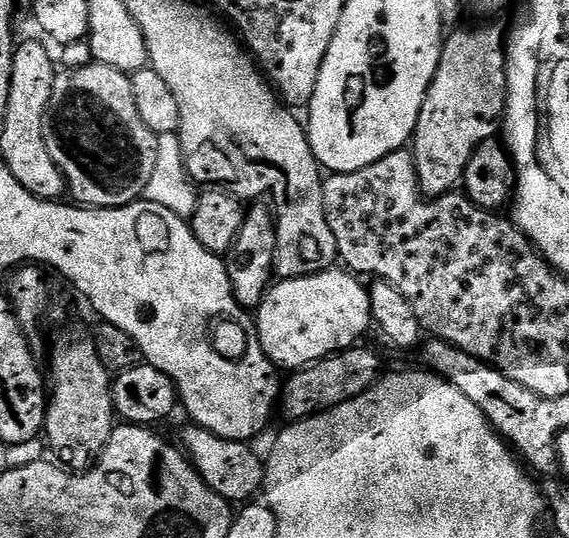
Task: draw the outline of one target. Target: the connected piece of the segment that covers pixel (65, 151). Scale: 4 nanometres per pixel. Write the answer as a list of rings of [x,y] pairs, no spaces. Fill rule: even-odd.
[[[90,63],[91,65],[79,65],[76,69],[67,69],[56,72],[53,83],[53,95],[49,99],[47,118],[45,119],[45,147],[49,147],[49,155],[53,155],[53,163],[62,171],[66,184],[69,186],[69,193],[72,193],[74,200],[83,207],[94,207],[97,209],[116,209],[122,205],[132,205],[134,201],[140,200],[147,192],[147,184],[153,176],[153,167],[157,167],[157,147],[159,138],[149,127],[145,127],[145,119],[141,119],[141,111],[137,111],[137,103],[133,99],[133,87],[131,77],[126,73],[117,71],[108,65]]]

